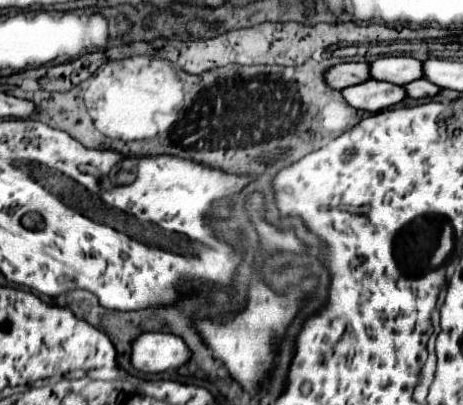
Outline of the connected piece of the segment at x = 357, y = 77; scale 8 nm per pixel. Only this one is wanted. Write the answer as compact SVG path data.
M342 62L336 66L330 66L324 72L324 80L330 88L342 90L346 86L354 86L368 80L368 64L354 64L354 62Z

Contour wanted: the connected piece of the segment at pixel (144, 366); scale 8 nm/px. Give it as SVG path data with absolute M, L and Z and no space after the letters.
M144 332L132 342L130 364L138 372L166 372L182 366L190 358L184 340L164 332Z

